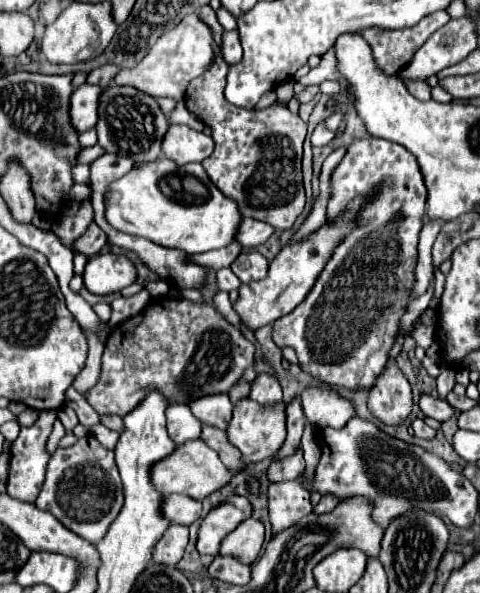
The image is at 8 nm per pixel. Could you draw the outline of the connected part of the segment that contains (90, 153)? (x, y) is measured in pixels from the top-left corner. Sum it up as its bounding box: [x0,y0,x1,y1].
[78,145,106,163]

